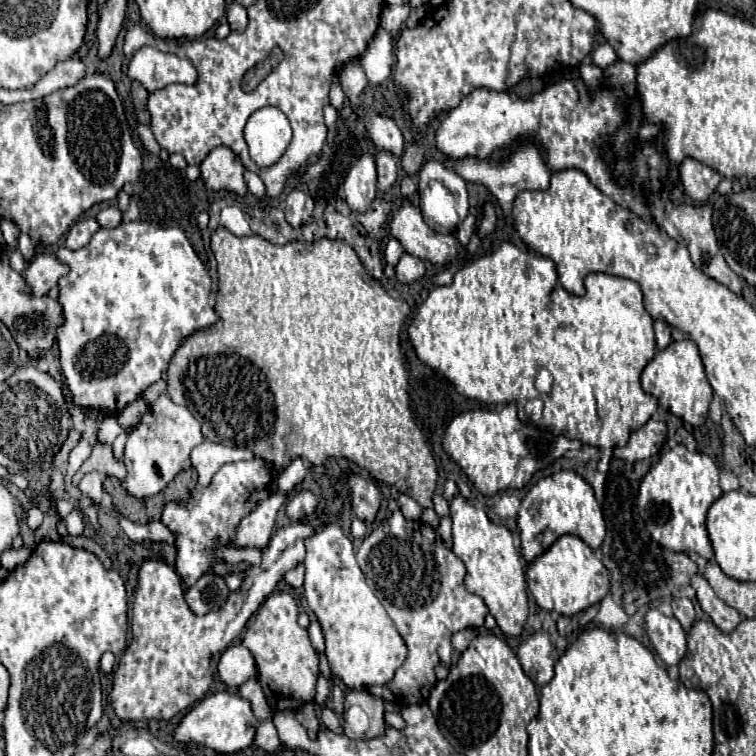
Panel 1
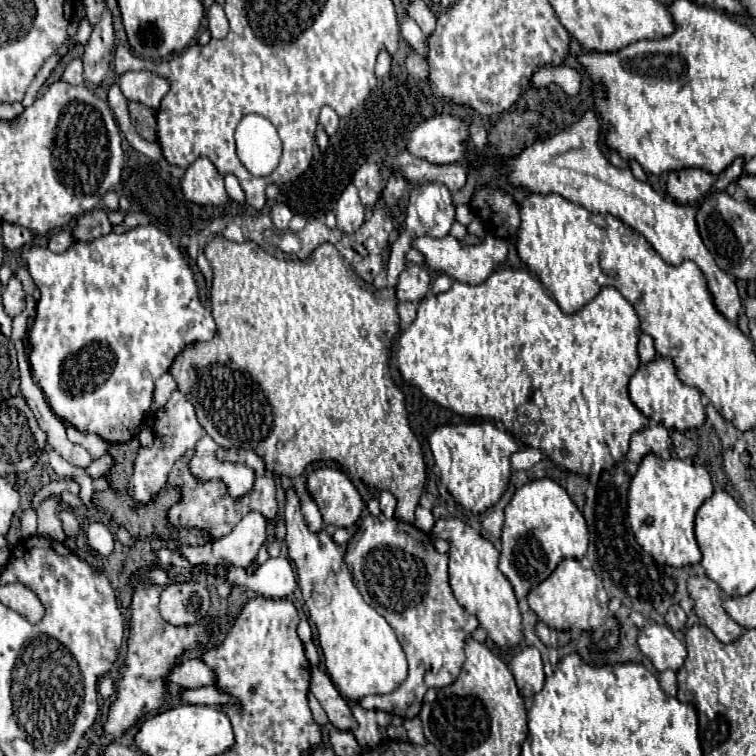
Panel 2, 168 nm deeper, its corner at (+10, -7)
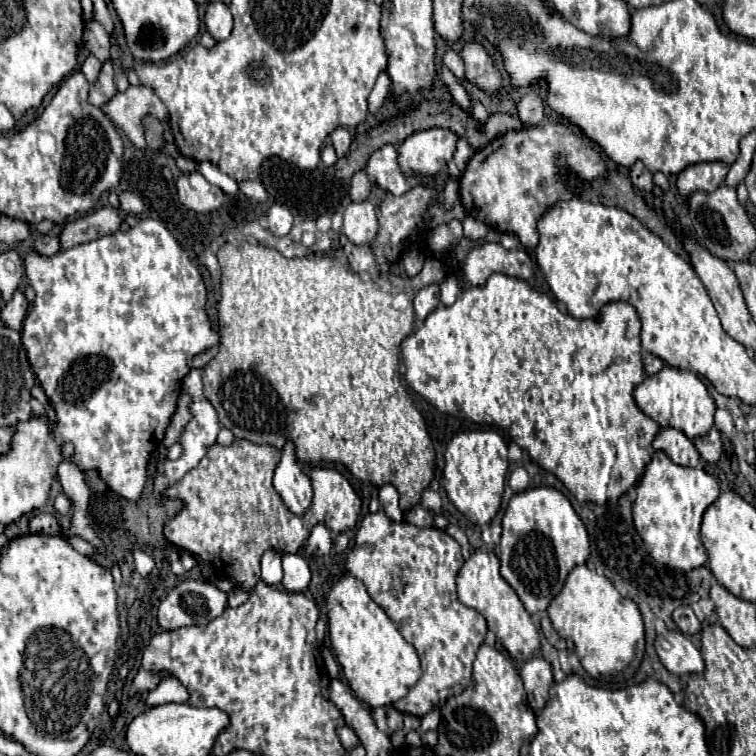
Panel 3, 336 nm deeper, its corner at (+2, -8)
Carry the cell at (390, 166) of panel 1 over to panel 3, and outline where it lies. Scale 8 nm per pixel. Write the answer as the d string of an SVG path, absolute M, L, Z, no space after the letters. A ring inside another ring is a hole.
M357 171L351 181L351 191L349 191L351 199L365 201L369 197L369 193L371 193L371 179L369 179L367 171Z

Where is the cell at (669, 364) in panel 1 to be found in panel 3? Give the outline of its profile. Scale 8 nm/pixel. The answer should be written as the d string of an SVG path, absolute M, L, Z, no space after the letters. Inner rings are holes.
M663 367L659 373L645 377L645 381L639 387L635 387L633 397L635 397L635 403L639 405L639 409L645 415L649 415L653 421L657 421L661 427L679 429L689 439L707 435L707 431L713 427L715 401L713 401L713 397L709 397L705 383L691 371Z

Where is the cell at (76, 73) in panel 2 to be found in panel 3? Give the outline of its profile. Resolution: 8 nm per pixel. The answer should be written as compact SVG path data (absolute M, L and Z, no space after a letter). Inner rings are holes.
M89 55L89 57L83 61L83 65L81 65L81 73L87 77L89 83L93 83L93 81L97 79L99 71L101 71L101 63L99 63L93 55Z

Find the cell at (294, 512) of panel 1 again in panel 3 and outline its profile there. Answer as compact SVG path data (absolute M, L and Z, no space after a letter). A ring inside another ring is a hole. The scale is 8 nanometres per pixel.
M317 523L311 529L311 535L307 539L307 553L309 555L327 555L333 547L333 539L331 539L331 531L323 525Z

